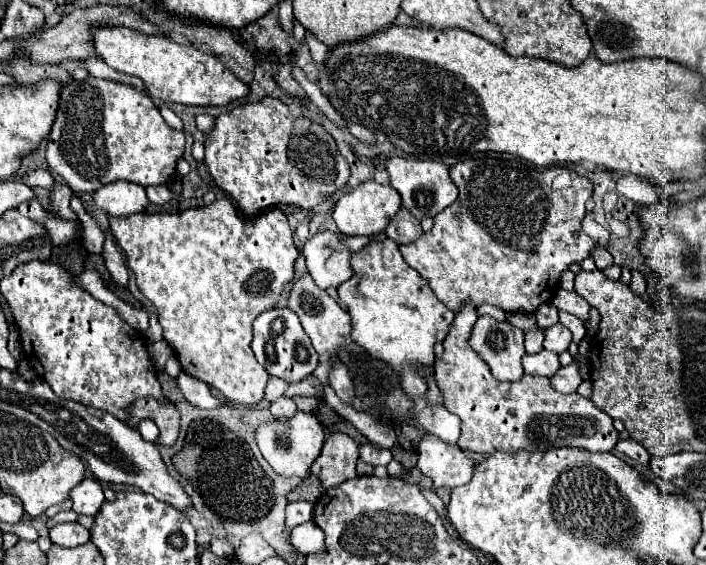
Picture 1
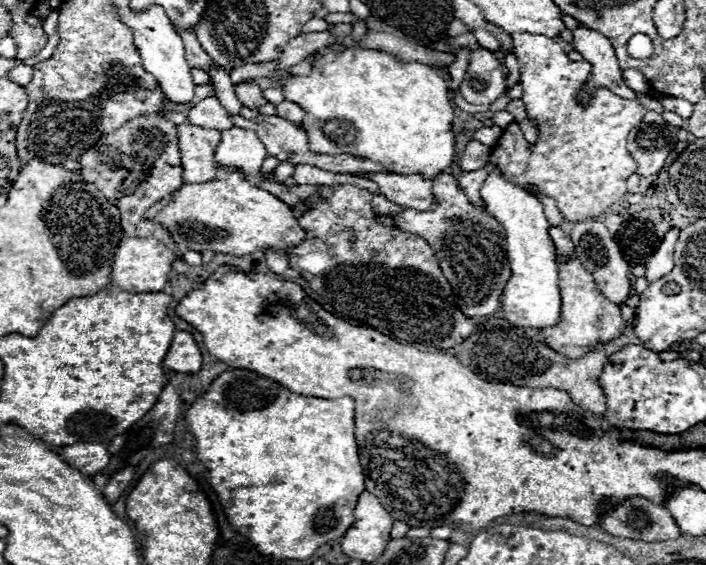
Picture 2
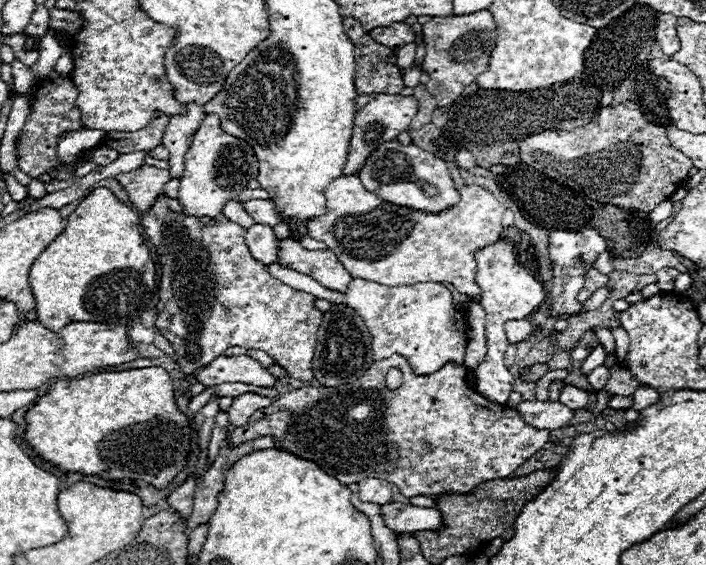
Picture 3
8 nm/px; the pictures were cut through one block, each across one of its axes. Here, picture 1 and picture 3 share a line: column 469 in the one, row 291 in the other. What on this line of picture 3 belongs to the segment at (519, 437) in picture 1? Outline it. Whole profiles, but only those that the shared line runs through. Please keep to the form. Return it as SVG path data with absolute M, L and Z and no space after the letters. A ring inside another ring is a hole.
M270 264L268 272L282 280L284 284L308 292L316 298L328 300L332 304L346 304L366 320L372 336L372 358L374 362L390 358L392 354L404 356L416 374L432 374L440 370L448 360L464 362L468 328L464 316L454 308L452 294L446 286L436 282L418 282L408 286L382 286L378 282L354 278L346 292L334 292L324 288L314 278L300 274L292 268Z

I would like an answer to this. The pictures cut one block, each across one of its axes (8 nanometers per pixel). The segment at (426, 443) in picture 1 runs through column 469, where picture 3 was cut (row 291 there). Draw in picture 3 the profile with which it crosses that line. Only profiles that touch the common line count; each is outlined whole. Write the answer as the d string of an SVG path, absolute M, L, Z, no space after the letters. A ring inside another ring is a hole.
M340 176L338 180L330 182L328 188L326 188L326 192L324 192L324 196L326 196L326 208L328 208L328 212L326 212L324 216L318 216L318 218L310 220L310 224L308 224L308 234L314 236L314 238L318 238L318 240L322 240L322 242L338 256L338 260L340 260L342 266L350 272L350 276L354 276L354 278L364 278L364 280L378 282L378 284L386 284L386 286L402 286L402 284L416 284L416 282L448 282L448 284L452 284L460 294L470 296L472 302L480 302L482 290L480 290L480 286L476 284L476 258L474 258L474 256L476 256L478 250L482 250L482 248L494 244L494 240L500 238L500 234L502 234L502 224L500 224L500 222L502 222L502 214L504 214L504 208L492 198L492 194L490 194L488 190L484 190L484 188L480 188L480 186L464 186L464 188L460 190L460 202L458 202L454 208L448 208L446 212L438 212L438 214L430 214L430 212L422 212L422 210L402 208L402 206L398 206L398 204L390 204L390 202L378 198L374 192L368 192L368 190L360 184L360 180L358 180L356 176Z

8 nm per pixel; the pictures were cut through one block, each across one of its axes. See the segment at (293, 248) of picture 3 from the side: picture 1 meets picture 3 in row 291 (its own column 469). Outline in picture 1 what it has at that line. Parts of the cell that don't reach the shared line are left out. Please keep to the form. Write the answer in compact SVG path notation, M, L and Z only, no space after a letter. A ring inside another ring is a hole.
M480 316L472 326L468 344L486 360L498 380L520 380L524 376L522 356L524 332L510 322L498 322L492 316Z

